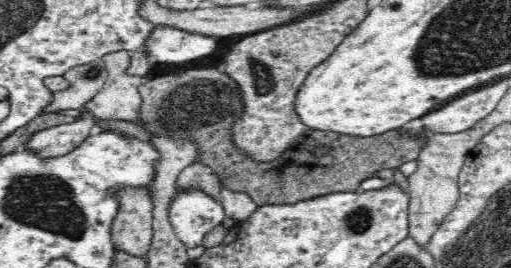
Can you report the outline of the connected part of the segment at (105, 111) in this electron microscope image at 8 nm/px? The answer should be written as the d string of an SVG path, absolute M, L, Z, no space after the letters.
M117 51L107 54L102 60L91 62L89 65L77 66L69 70L64 77L68 80L65 90L53 93L51 104L46 106L45 113L57 110L79 109L87 111L102 120L137 120L137 112L141 106L139 85L141 79L137 75L127 73L131 66L129 51Z

